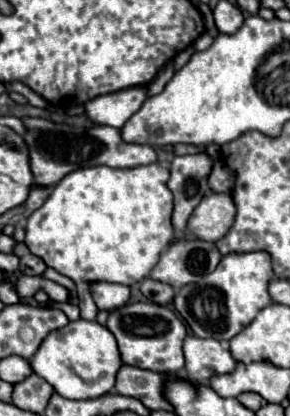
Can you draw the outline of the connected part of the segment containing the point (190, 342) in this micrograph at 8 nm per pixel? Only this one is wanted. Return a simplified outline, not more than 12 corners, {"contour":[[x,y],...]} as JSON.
{"contour":[[215,339],[183,343],[187,377],[207,383],[233,373],[231,353]]}

